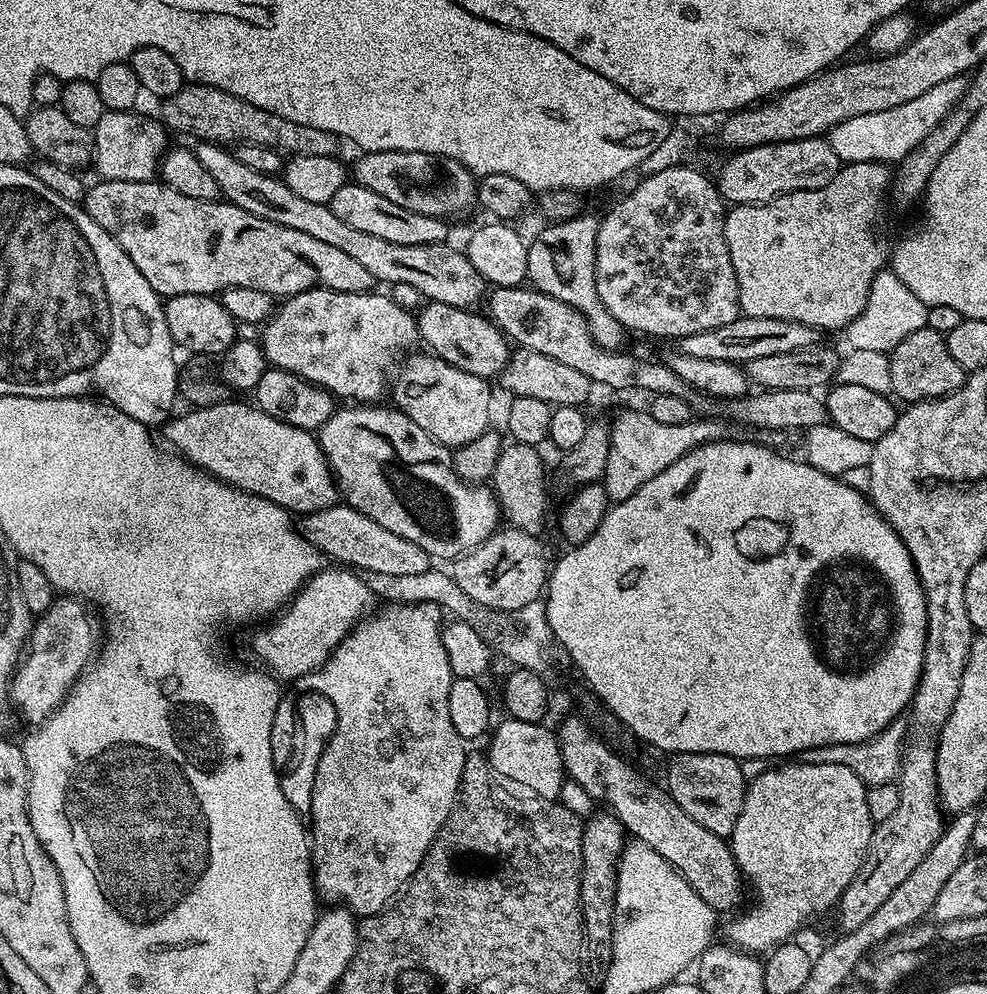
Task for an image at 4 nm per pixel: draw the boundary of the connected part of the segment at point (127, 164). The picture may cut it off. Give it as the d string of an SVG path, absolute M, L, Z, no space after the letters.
M136 110L105 111L102 119L96 123L94 167L96 166L97 177L100 180L146 182L157 179L160 162L170 144L169 133L159 119L151 120L150 117L139 116L138 113Z

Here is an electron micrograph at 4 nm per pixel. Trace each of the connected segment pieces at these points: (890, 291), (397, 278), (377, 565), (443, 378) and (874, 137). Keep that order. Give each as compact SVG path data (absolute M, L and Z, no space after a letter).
M892 271L879 272L871 283L871 292L867 296L862 314L844 329L848 346L853 350L890 354L907 335L927 327L928 309Z
M200 142L195 145L194 151L198 162L202 162L202 166L206 166L208 173L213 176L214 182L218 182L220 195L227 203L238 206L263 220L278 222L278 226L290 226L290 230L302 230L302 234L310 234L314 238L319 238L321 242L343 250L347 255L353 256L366 270L370 270L370 274L377 281L385 280L385 285L388 286L398 282L407 282L408 285L414 286L421 292L425 301L446 302L446 306L458 306L469 310L475 309L476 303L479 300L481 303L485 299L486 285L482 274L478 274L478 270L474 270L474 266L470 266L467 255L461 249L459 252L458 249L451 248L451 243L398 246L394 242L385 242L374 234L365 234L363 230L354 230L354 226L346 226L346 222L342 222L342 218L338 218L338 214L334 214L331 206L310 202L306 198L298 198L298 194L294 194L294 190L290 190L290 186L284 183L283 179L276 176L263 176L261 172L255 172L250 166L242 163L227 147Z
M337 502L326 510L309 512L303 517L302 531L308 541L320 551L321 557L330 559L340 566L352 570L373 571L383 574L420 574L430 568L430 558L422 546L410 542L410 538L402 538L386 530L386 526L378 526L374 518L366 518L349 504Z
M409 355L399 365L390 384L390 400L392 396L391 403L401 412L406 413L411 420L418 422L418 426L422 426L422 430L426 430L426 434L433 436L439 444L444 444L449 450L455 450L466 446L466 442L474 442L474 438L489 431L491 424L488 423L492 420L492 388L488 384L491 383L483 376L475 376L446 362L441 356L427 355Z
M967 75L946 78L946 82L938 82L938 86L926 90L911 102L902 106L894 106L890 110L874 110L874 114L858 114L858 118L846 118L846 122L838 122L827 134L828 145L838 154L844 164L854 162L878 162L889 166L895 165L914 146L918 146L950 114L960 103L962 94L966 94L969 77Z

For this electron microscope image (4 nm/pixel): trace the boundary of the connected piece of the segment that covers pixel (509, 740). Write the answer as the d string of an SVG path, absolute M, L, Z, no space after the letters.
M504 718L499 724L500 721L495 725L491 733L492 741L486 749L491 771L497 777L505 776L506 779L529 788L534 795L541 796L544 800L554 799L559 794L560 787L566 783L562 754L555 731L551 727L544 728L543 723L518 722L511 718Z

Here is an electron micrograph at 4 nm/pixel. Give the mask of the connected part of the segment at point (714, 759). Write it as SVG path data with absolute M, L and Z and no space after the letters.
M678 752L669 760L672 761L668 764L666 787L674 802L678 802L678 806L682 806L682 810L686 810L686 814L698 822L698 826L706 826L710 834L731 837L738 814L742 814L745 765L734 756L705 752Z

